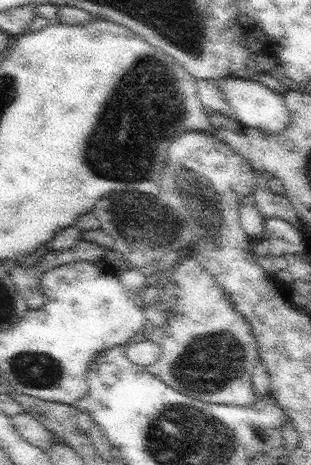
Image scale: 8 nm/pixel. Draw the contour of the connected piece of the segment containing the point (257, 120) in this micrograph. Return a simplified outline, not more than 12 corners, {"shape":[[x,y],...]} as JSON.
{"shape":[[226,78],[220,92],[242,126],[280,134],[284,95],[252,79]]}

